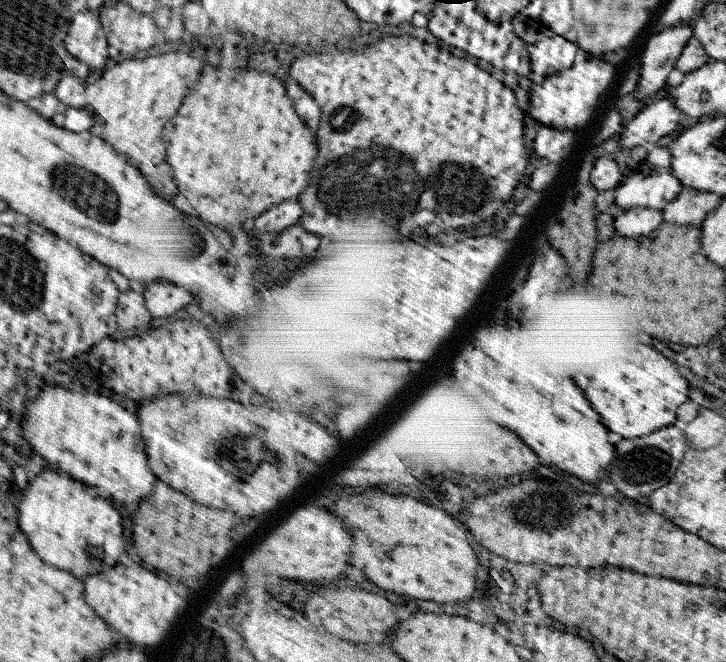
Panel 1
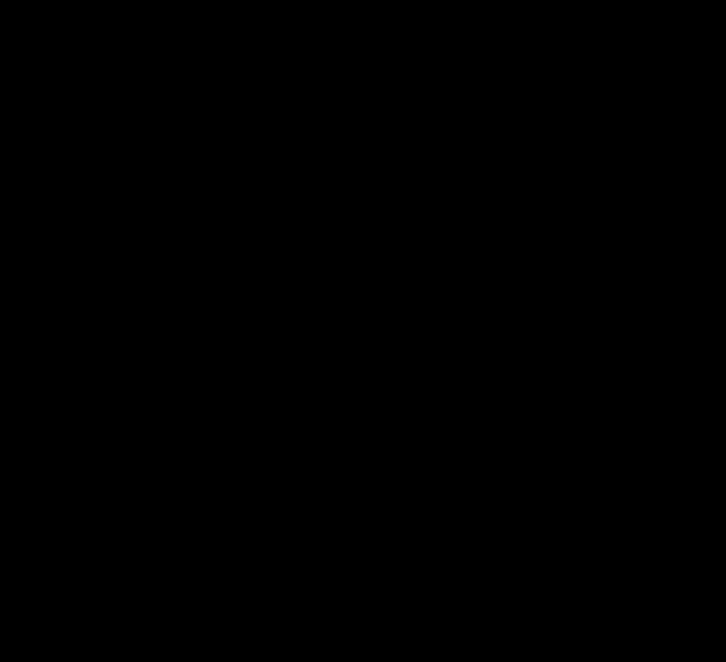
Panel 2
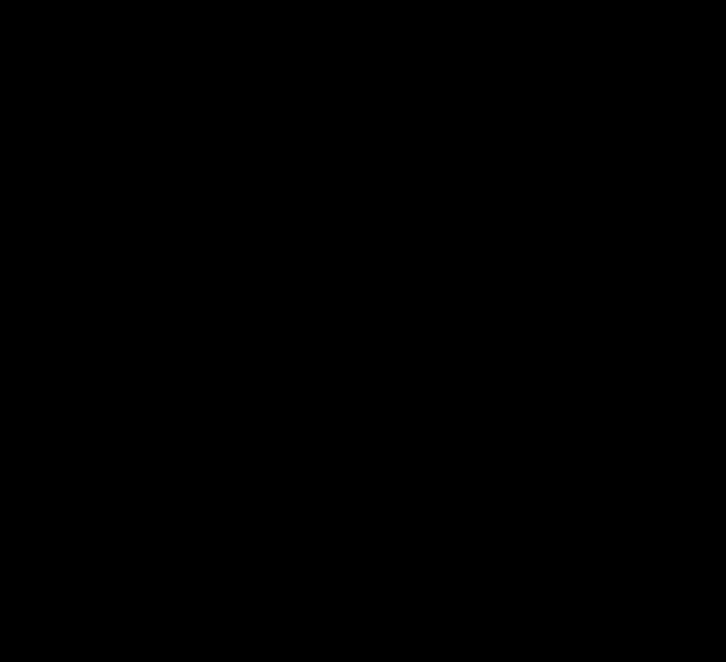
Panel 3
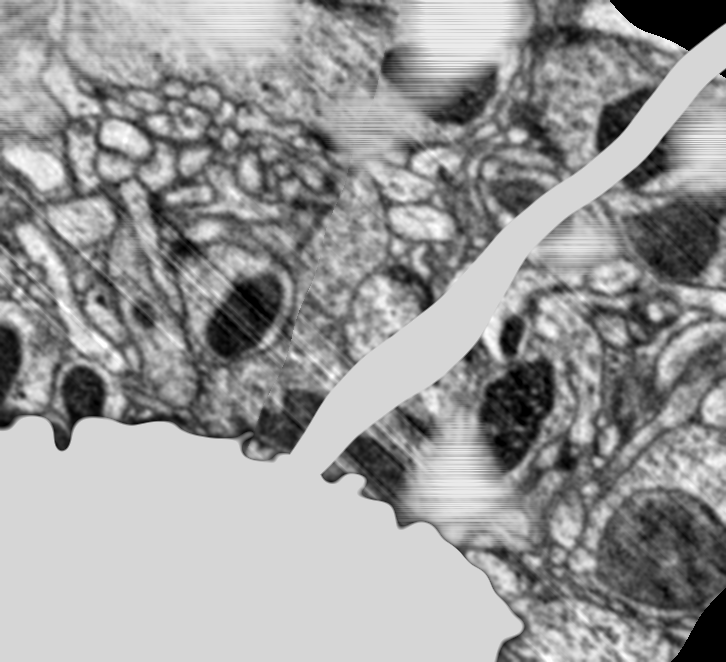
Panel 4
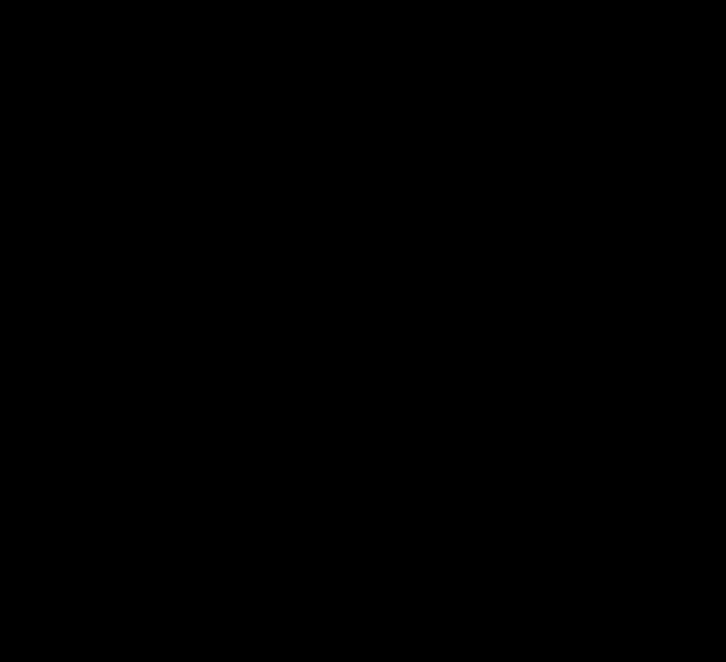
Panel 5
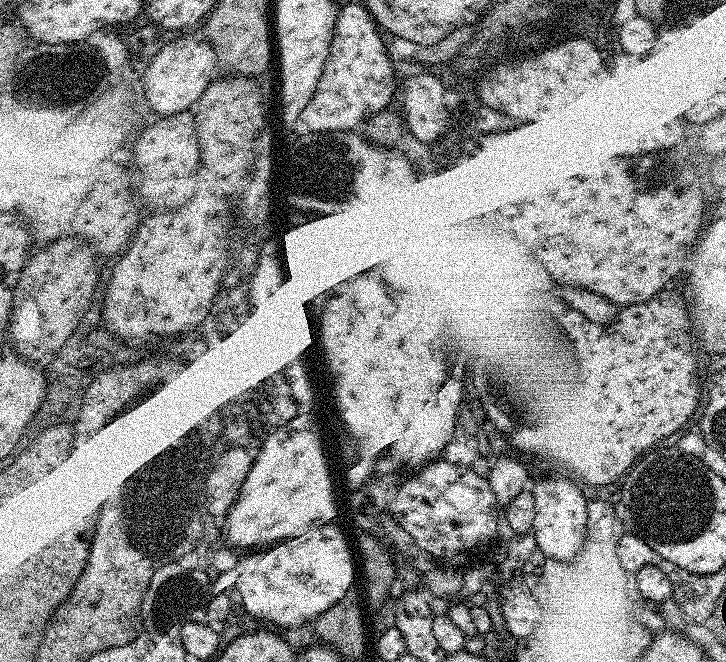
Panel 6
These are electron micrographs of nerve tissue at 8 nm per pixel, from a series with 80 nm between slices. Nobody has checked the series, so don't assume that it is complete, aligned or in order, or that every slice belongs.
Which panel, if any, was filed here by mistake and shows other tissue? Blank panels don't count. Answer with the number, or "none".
4

